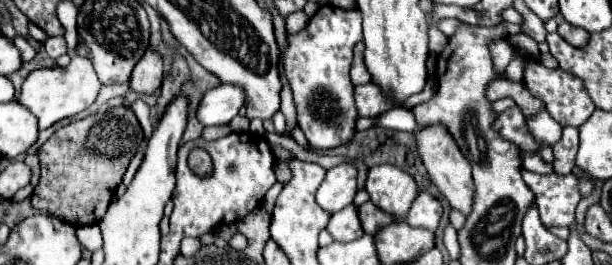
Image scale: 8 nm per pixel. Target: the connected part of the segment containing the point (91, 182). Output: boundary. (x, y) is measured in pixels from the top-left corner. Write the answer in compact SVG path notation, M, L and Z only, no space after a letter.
M115 107L115 125L71 123L57 129L39 149L41 181L31 195L33 207L75 227L99 223L141 141L143 129L135 113L125 107Z

